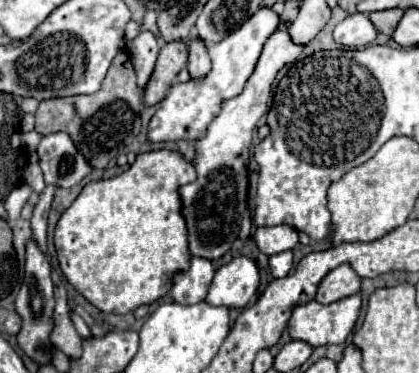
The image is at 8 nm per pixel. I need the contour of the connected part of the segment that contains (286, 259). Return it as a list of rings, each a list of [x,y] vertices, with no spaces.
[[[291,250],[273,254],[269,258],[269,270],[271,270],[273,278],[285,278],[289,274],[291,266],[293,266],[293,252]]]

